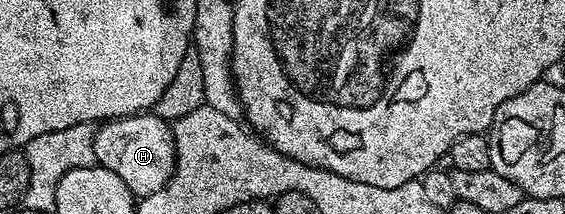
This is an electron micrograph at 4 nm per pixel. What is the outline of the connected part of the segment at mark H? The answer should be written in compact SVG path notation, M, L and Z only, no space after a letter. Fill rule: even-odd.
M154 112L134 113L131 117L104 122L94 137L95 161L121 177L136 198L153 195L169 183L175 169L175 135L172 126Z

